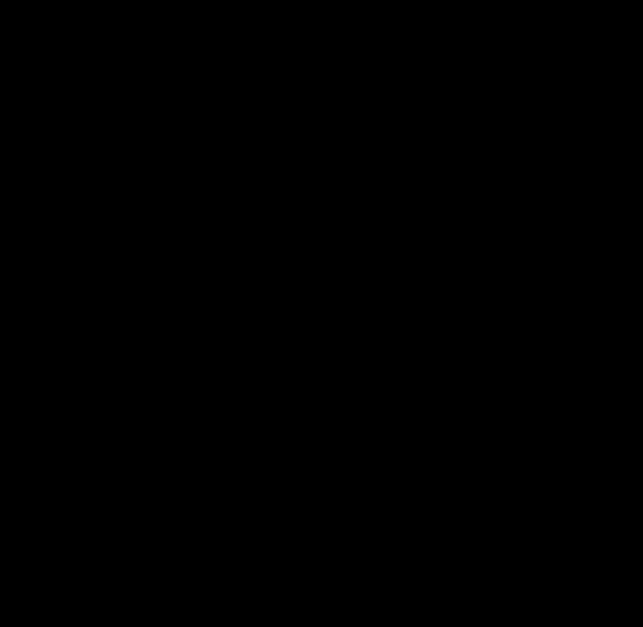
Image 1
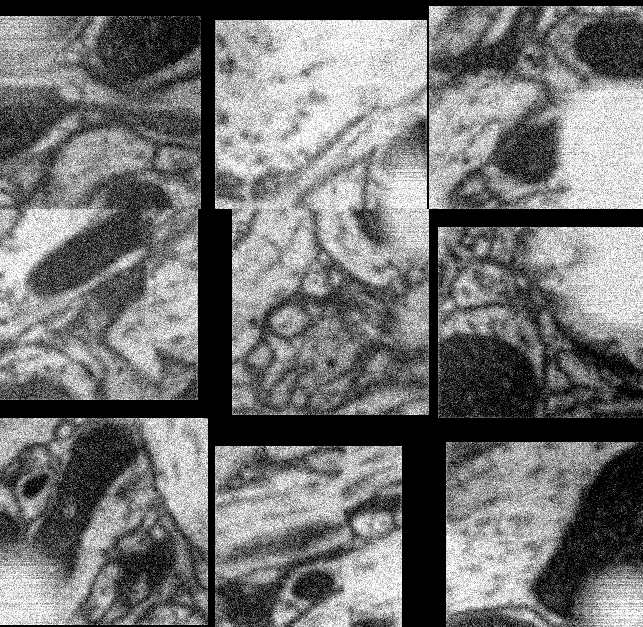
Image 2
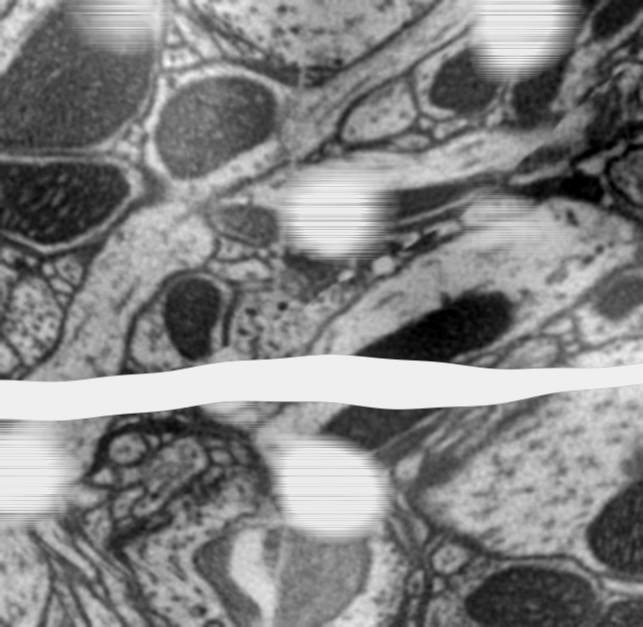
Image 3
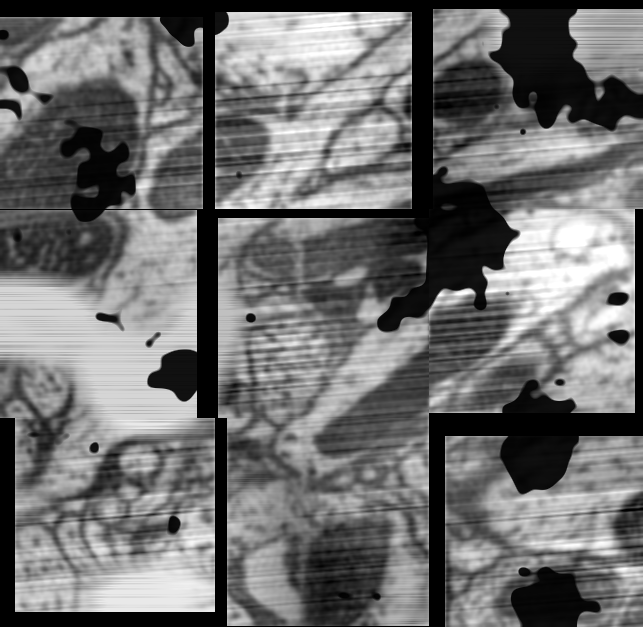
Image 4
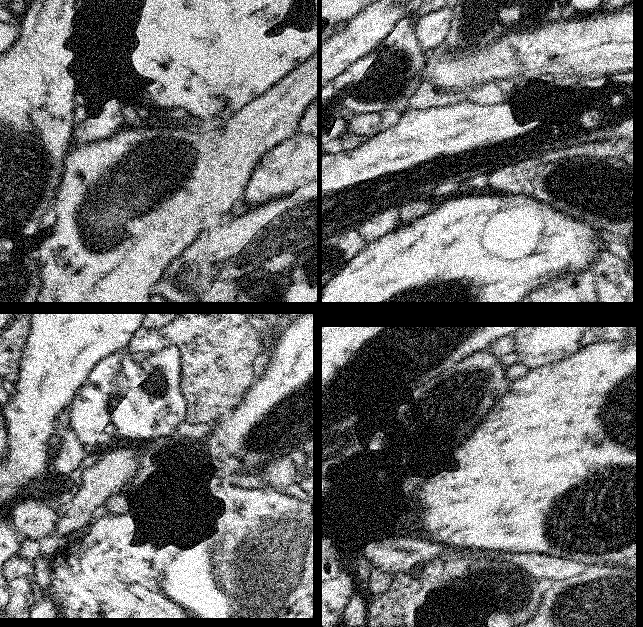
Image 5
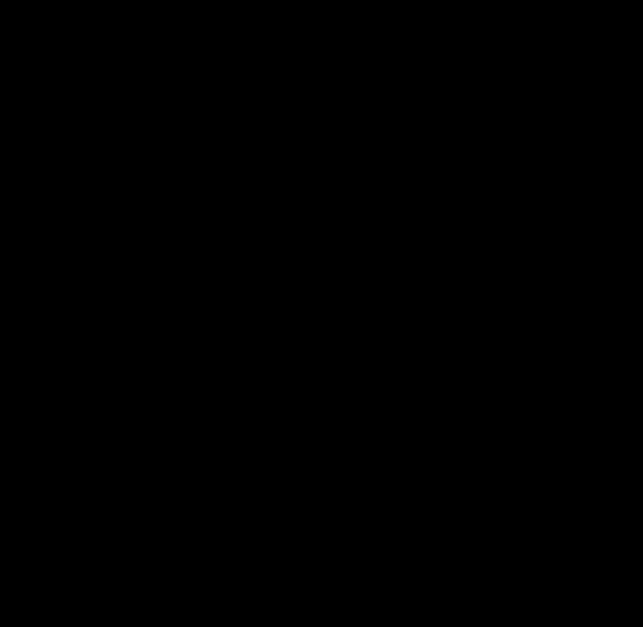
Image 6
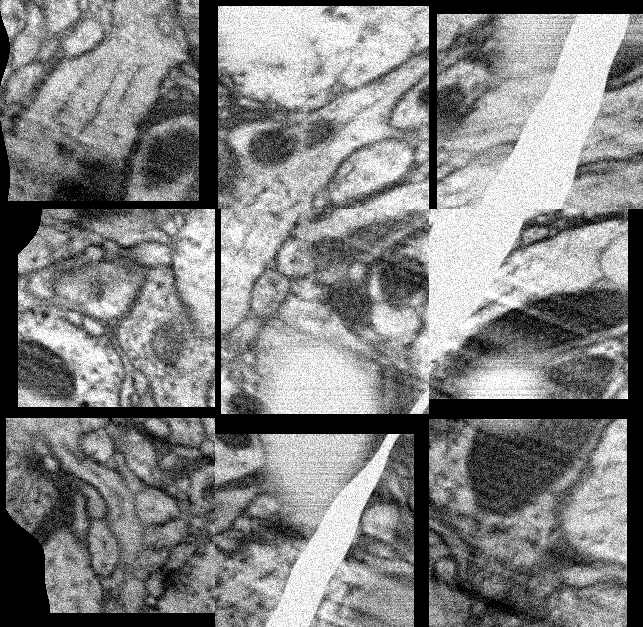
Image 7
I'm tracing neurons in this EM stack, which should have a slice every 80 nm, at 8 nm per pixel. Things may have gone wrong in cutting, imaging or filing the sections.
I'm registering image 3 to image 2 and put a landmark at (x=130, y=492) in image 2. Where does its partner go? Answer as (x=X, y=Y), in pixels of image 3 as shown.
(x=620, y=14)

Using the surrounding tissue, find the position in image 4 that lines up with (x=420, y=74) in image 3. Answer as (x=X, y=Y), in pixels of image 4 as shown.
(x=400, y=89)

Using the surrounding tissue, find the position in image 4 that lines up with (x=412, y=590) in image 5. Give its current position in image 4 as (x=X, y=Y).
(x=490, y=591)

